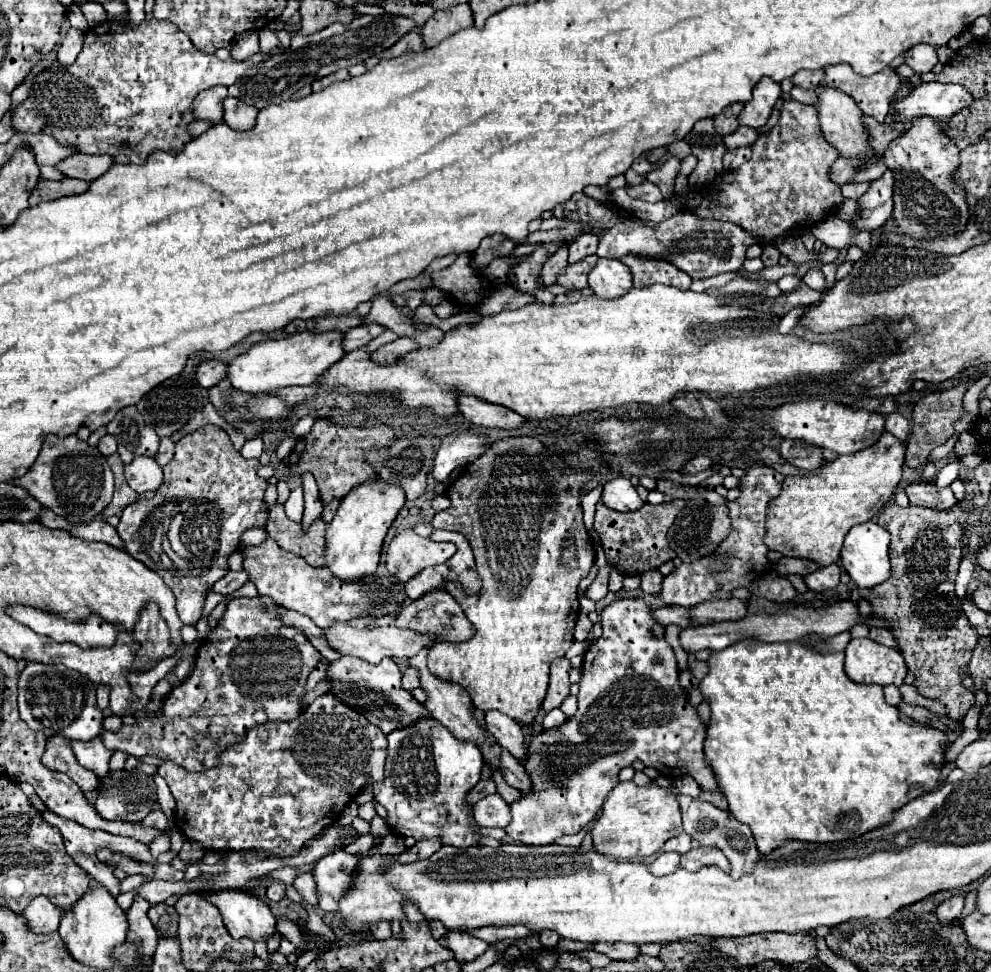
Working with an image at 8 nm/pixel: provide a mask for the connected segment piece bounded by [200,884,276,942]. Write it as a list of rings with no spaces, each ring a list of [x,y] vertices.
[[[210,884],[202,886],[200,894],[220,910],[232,938],[252,938],[256,942],[268,940],[268,936],[274,934],[276,918],[258,896],[240,888],[216,888]]]

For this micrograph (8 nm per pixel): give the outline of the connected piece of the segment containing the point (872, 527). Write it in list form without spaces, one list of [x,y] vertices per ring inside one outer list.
[[[876,522],[850,528],[840,564],[860,588],[872,588],[890,578],[890,534]]]

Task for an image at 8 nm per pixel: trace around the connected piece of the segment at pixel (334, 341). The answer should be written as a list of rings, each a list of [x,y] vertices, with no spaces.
[[[302,332],[288,338],[272,338],[252,346],[246,354],[238,356],[228,370],[232,386],[246,394],[268,394],[284,386],[310,386],[332,364],[336,364],[346,352],[342,348],[344,332]]]

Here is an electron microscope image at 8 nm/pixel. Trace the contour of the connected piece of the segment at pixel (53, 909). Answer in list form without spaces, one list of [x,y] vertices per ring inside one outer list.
[[[38,896],[34,898],[26,910],[22,912],[22,916],[28,920],[30,930],[34,932],[56,932],[60,926],[60,916],[62,916],[62,908],[54,906],[46,896]]]

